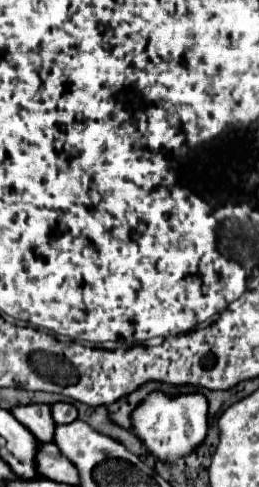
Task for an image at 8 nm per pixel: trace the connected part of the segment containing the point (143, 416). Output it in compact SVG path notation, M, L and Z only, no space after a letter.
M151 391L131 413L131 431L143 443L149 455L155 459L175 465L179 459L189 457L207 437L209 433L209 403L203 393L183 393L183 395L167 395L163 391Z

